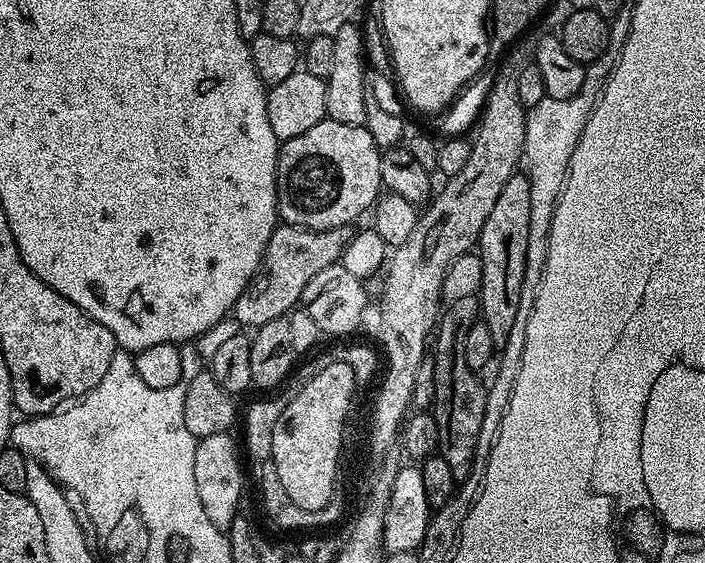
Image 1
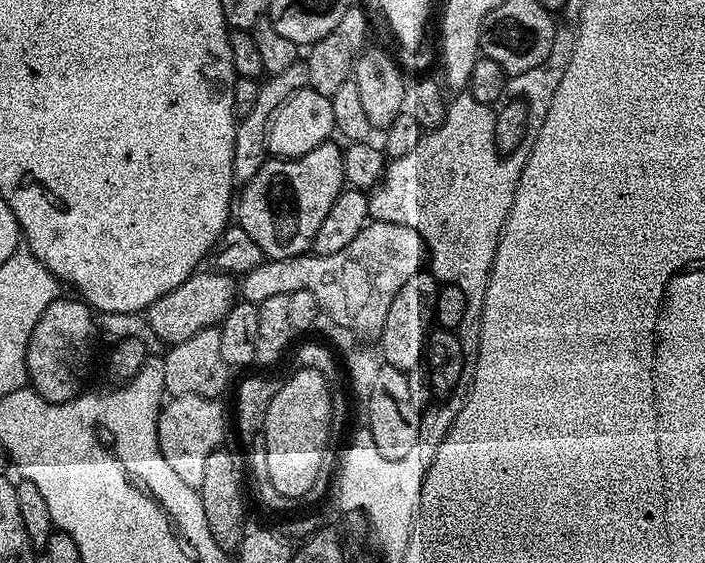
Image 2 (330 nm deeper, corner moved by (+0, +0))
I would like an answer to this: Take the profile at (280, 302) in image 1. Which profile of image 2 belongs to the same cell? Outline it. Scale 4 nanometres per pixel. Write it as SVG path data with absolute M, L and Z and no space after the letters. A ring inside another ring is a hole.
M197 270L182 286L170 290L170 294L162 294L146 310L146 319L150 330L166 346L186 342L186 338L196 334L198 330L215 328L223 320L224 315L232 309L238 300L238 284L229 273L215 270Z

